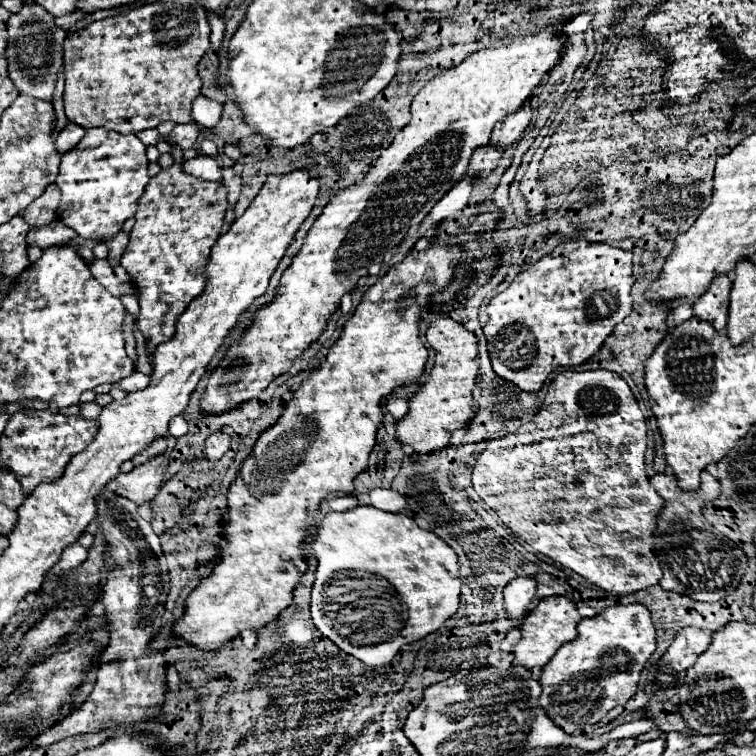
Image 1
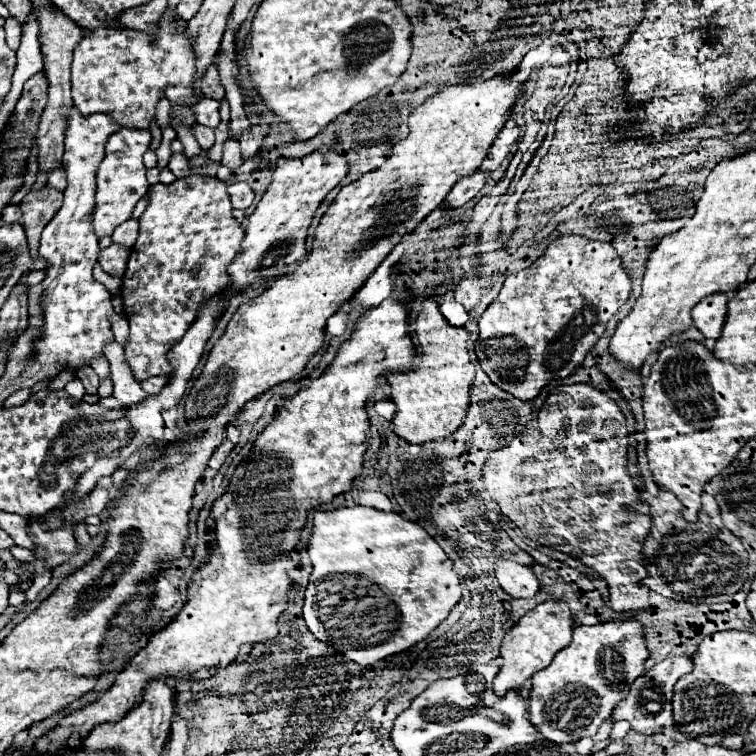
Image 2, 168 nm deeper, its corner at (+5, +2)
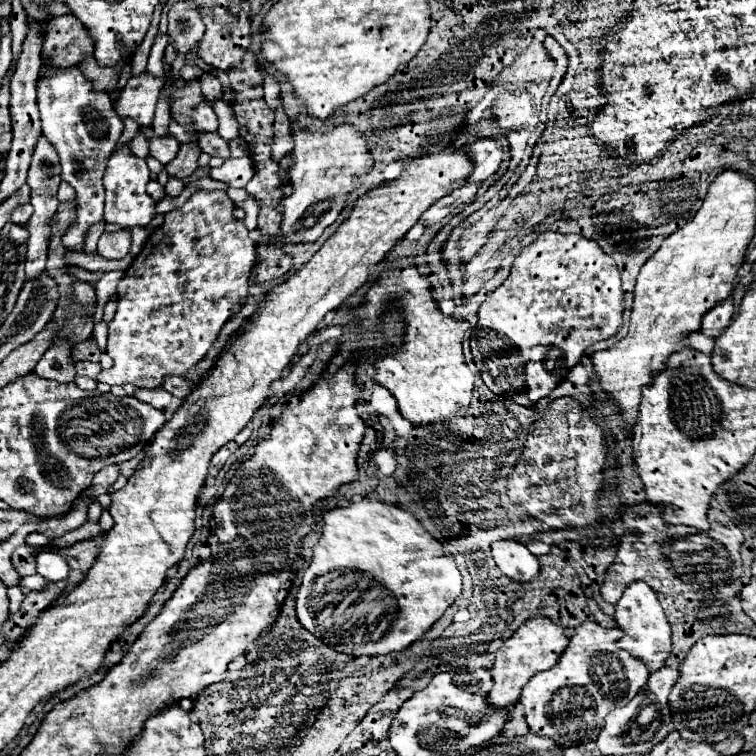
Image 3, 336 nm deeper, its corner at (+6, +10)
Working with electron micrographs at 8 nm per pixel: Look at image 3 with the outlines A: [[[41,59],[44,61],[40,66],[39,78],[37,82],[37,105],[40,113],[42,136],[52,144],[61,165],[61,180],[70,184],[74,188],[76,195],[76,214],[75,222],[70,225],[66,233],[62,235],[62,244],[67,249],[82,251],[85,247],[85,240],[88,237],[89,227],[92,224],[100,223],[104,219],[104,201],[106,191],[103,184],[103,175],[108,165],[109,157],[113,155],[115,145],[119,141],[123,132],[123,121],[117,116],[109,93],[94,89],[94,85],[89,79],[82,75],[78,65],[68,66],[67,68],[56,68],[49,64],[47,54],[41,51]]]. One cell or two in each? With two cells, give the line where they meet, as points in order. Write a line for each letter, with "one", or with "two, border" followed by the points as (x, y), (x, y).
A: one

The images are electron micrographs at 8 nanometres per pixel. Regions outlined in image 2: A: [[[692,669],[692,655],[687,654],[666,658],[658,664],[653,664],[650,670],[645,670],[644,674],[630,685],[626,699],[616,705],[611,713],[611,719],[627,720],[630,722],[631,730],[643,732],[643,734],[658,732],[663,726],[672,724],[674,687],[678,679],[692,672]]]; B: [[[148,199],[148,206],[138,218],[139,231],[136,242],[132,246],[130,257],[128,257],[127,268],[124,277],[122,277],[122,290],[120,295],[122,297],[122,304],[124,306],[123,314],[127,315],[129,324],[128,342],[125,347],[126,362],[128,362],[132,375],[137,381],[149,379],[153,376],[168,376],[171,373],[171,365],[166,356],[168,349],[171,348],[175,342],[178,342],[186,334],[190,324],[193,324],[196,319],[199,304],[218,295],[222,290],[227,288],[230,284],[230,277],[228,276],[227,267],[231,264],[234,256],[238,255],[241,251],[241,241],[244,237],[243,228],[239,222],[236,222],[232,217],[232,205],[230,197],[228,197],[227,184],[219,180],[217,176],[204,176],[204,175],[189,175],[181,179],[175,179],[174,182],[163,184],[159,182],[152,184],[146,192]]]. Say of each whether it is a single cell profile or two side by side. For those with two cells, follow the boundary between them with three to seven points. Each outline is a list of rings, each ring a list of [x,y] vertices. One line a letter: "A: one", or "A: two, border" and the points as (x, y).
A: one
B: one

